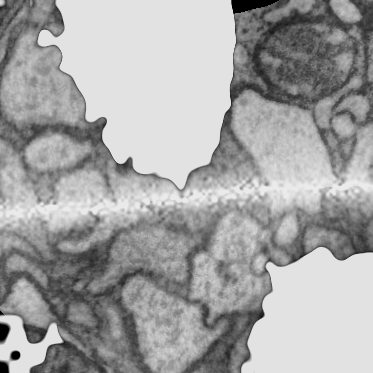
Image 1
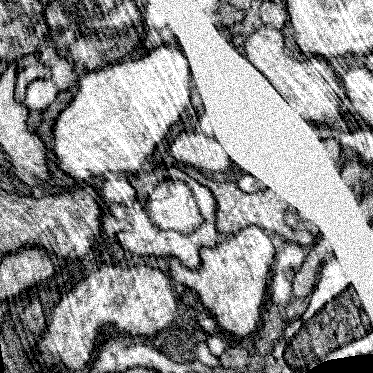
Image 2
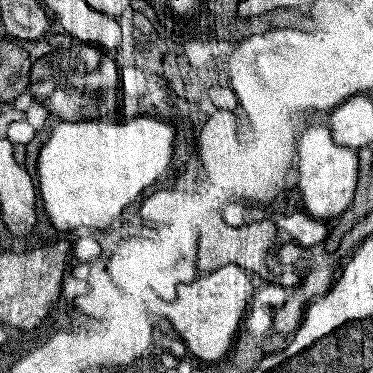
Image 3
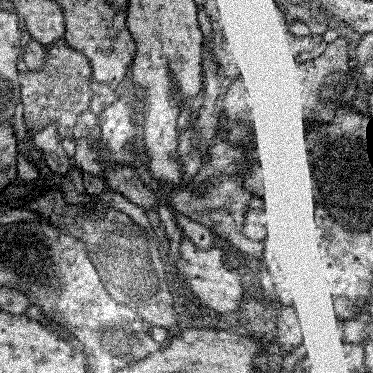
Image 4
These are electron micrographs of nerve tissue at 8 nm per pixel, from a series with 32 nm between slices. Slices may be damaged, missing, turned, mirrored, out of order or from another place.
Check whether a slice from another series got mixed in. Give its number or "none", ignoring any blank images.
4

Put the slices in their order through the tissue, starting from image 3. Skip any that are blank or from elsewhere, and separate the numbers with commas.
3, 2, 1

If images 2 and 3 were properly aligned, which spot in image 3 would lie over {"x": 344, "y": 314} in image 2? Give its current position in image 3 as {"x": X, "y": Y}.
{"x": 337, "y": 353}

